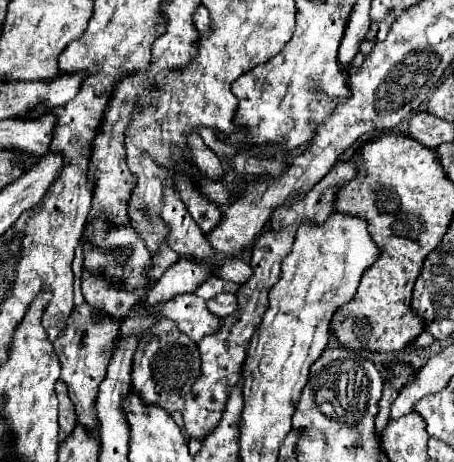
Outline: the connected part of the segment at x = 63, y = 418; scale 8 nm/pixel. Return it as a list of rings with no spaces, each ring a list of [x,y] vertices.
[[[57,380],[55,392],[57,392],[57,398],[59,398],[59,426],[61,426],[59,432],[61,432],[61,440],[63,440],[77,426],[77,414],[75,414],[75,404],[71,402],[67,386],[65,386],[63,380]]]

